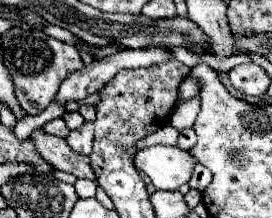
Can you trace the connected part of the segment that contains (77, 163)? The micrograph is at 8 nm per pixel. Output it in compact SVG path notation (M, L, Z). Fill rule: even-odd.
M35 128L29 136L29 140L33 142L33 146L37 148L37 152L57 170L75 174L77 178L89 178L95 180L95 174L91 172L89 166L89 158L83 154L73 152L67 142L63 138L51 136L47 134L43 128Z

